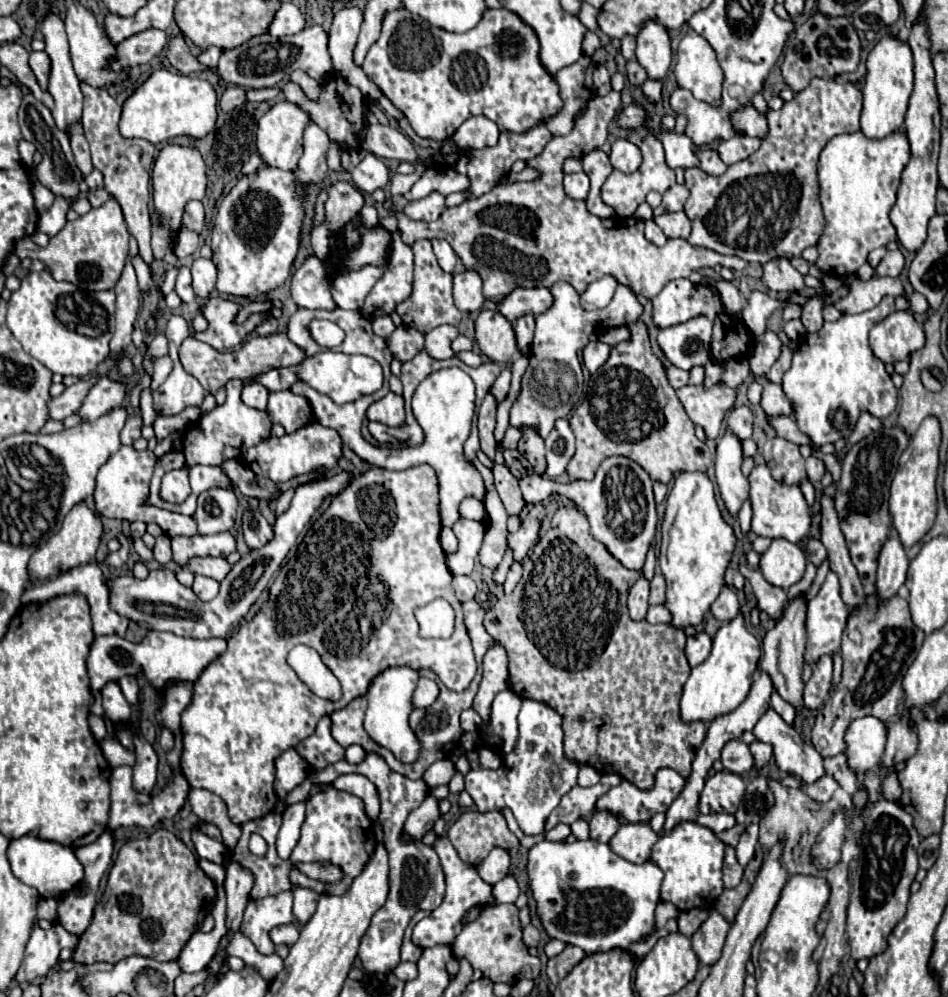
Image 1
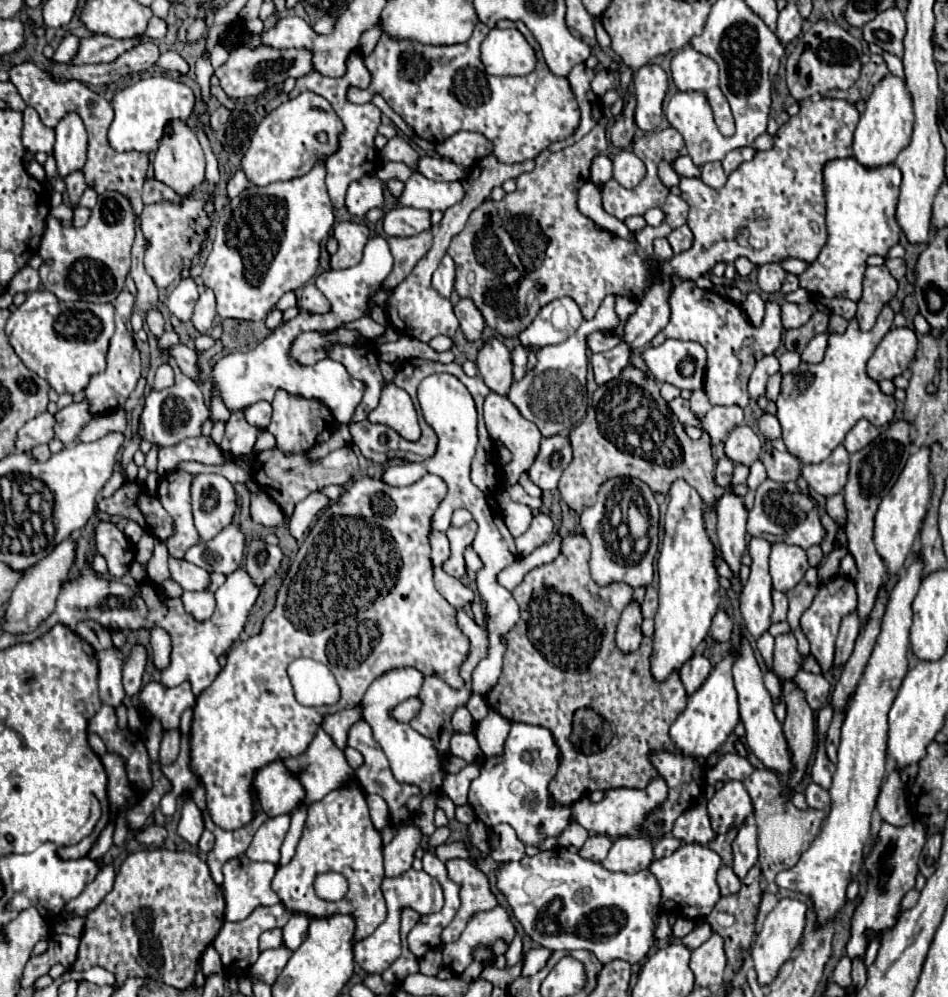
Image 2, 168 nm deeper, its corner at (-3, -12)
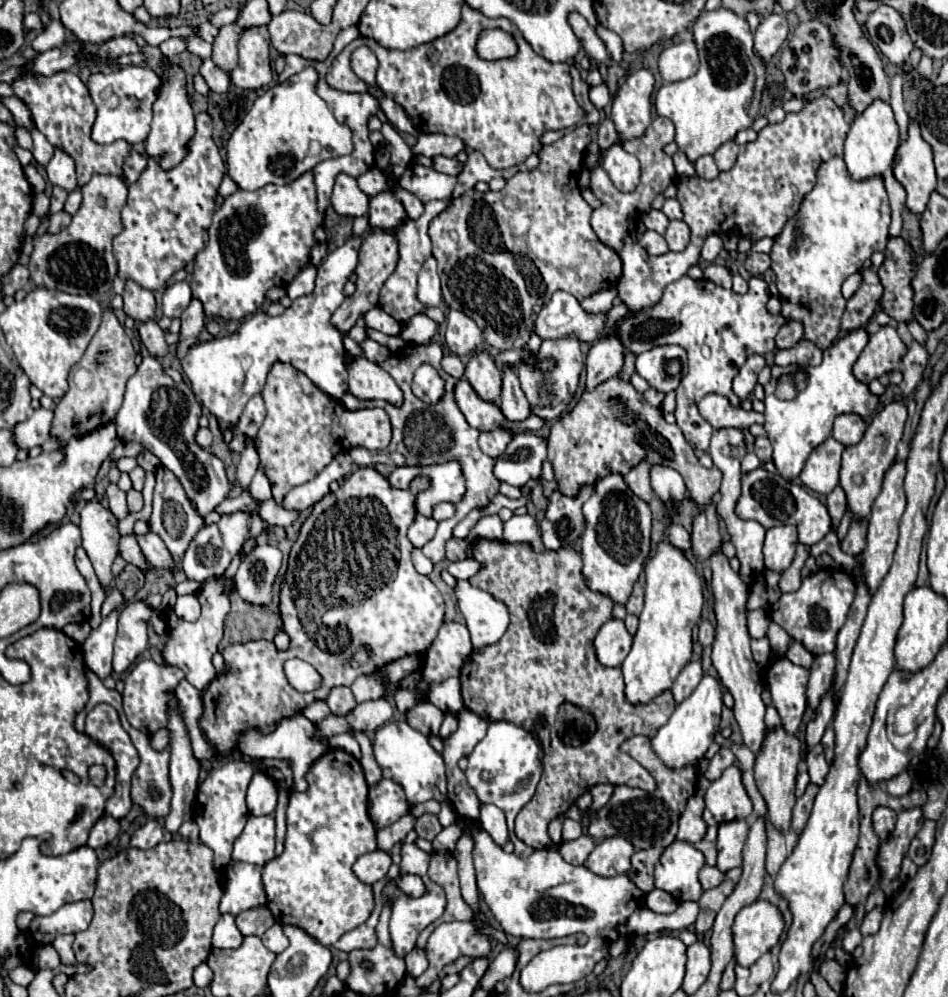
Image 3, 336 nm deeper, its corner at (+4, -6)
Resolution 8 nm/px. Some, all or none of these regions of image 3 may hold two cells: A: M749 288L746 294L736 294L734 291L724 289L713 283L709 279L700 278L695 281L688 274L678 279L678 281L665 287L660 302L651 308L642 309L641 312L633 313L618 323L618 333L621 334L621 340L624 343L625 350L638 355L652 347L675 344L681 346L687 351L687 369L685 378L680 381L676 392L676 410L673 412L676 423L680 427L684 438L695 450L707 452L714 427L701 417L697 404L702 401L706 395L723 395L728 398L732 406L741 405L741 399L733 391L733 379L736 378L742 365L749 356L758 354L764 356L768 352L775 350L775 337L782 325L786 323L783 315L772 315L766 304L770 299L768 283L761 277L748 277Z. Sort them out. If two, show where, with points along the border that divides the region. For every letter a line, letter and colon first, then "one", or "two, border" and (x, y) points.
A: one

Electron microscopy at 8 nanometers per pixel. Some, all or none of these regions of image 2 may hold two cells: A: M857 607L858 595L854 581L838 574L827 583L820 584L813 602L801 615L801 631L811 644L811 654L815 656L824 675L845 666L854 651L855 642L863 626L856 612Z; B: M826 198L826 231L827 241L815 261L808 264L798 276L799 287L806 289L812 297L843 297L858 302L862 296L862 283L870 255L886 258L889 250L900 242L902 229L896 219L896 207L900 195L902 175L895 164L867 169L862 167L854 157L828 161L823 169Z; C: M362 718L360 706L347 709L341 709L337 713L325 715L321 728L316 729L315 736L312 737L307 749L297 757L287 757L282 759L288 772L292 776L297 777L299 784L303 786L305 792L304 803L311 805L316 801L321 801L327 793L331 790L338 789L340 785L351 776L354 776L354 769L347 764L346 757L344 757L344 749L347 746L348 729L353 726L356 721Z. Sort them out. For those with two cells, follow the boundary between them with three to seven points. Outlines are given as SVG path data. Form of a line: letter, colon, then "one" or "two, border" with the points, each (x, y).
A: two, border (855, 612), (849, 612), (840, 621), (831, 662), (832, 670)
B: one
C: two, border (320, 729), (332, 740), (343, 750)

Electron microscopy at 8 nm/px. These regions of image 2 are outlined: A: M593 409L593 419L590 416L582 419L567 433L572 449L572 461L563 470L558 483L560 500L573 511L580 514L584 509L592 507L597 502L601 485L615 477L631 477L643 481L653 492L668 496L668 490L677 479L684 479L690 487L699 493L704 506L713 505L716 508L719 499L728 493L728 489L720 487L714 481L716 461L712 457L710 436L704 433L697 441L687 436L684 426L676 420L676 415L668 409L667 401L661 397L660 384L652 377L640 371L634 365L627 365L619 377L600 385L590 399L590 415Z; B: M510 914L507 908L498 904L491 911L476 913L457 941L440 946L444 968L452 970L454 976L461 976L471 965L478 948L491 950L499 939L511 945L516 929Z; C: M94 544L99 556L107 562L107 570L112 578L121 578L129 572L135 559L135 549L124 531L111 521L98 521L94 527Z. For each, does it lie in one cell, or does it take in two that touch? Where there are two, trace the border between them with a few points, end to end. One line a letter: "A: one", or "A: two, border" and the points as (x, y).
A: one
B: one
C: one

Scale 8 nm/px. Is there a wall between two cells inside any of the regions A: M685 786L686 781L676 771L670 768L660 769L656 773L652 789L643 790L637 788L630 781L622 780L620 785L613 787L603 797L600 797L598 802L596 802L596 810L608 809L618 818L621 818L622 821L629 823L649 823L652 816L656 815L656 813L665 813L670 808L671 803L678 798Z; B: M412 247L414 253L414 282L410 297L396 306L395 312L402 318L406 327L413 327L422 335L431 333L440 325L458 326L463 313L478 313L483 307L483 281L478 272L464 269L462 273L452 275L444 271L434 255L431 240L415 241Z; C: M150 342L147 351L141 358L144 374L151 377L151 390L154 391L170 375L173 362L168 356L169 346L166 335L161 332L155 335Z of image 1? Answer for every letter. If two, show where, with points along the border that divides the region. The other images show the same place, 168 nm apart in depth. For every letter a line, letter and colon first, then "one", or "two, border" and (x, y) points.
A: one
B: two, border (453, 276), (453, 303), (463, 312)
C: two, border (167, 355), (163, 354), (153, 362), (153, 373), (151, 376)

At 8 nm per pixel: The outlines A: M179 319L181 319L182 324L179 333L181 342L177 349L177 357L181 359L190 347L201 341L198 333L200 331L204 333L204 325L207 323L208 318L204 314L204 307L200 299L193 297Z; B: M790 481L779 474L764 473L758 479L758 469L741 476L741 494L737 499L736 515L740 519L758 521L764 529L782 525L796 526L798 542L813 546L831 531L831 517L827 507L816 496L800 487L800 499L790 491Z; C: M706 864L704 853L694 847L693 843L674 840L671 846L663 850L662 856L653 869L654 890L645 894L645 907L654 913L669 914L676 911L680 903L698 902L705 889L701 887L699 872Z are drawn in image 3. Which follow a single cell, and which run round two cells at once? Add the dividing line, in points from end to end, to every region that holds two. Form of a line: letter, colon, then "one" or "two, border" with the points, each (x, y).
A: one
B: one
C: two, border (654, 888), (665, 890), (678, 904)

